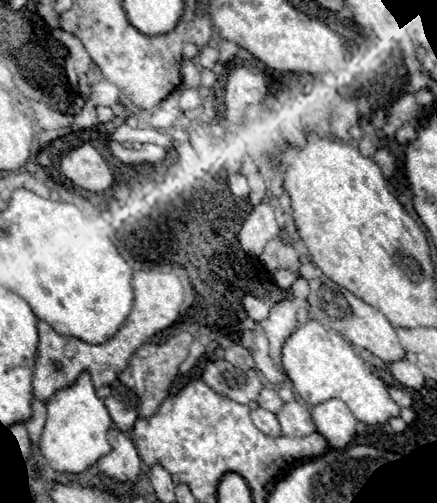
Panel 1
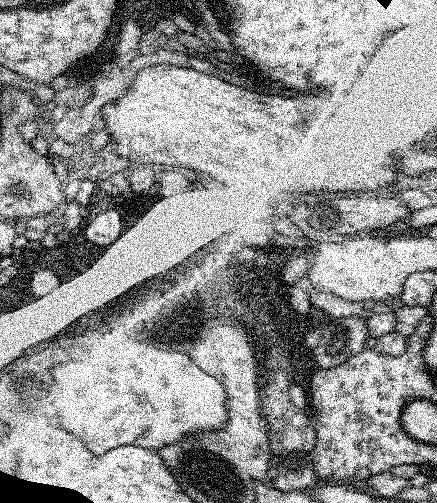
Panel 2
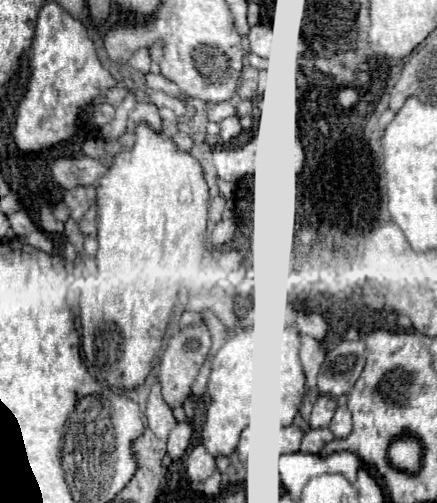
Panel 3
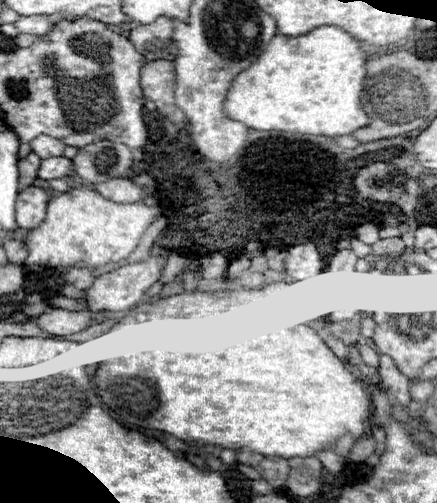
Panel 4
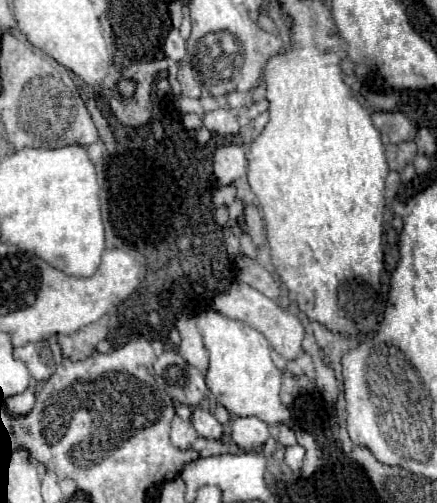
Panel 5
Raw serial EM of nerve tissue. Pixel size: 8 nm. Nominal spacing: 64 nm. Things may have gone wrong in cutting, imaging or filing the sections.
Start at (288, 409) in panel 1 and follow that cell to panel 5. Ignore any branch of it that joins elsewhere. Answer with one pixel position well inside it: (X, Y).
(206, 448)

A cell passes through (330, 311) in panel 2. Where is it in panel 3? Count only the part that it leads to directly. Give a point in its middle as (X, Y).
(311, 355)

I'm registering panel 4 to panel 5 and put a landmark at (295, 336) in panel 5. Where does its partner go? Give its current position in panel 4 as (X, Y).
(118, 296)

